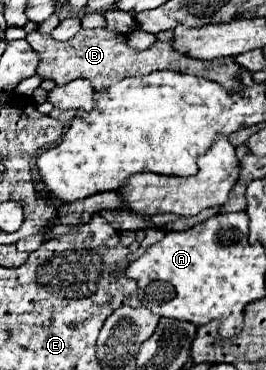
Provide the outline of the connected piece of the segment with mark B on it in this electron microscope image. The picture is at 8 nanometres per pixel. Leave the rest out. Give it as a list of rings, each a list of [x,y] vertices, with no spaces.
[[[81,29],[69,41],[57,41],[47,33],[33,31],[27,35],[27,41],[41,55],[41,63],[37,67],[37,73],[43,79],[53,79],[57,85],[67,85],[73,79],[85,77],[91,81],[95,91],[101,91],[103,87],[109,87],[109,85],[121,81],[123,77],[145,75],[151,71],[167,69],[167,71],[193,73],[197,77],[211,79],[225,89],[241,89],[241,81],[237,77],[239,77],[243,67],[235,61],[235,57],[221,57],[221,59],[211,59],[211,61],[185,57],[177,49],[173,49],[173,41],[155,41],[149,49],[137,51],[127,43],[125,35],[113,33],[109,29]]]

